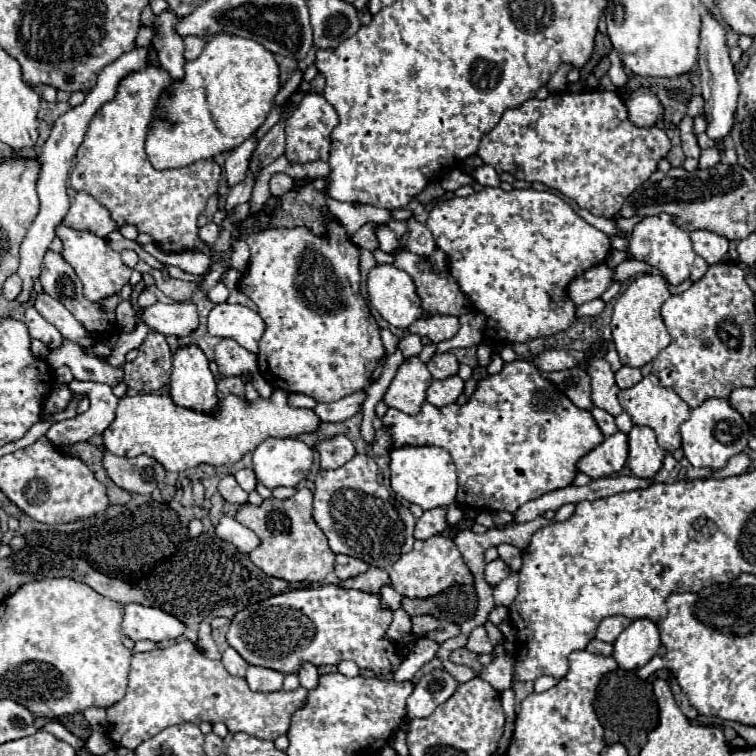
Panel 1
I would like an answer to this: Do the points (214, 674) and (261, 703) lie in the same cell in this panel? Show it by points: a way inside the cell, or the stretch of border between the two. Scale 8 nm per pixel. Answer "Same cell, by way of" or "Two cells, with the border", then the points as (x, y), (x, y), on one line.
Same cell, by way of (239, 696)

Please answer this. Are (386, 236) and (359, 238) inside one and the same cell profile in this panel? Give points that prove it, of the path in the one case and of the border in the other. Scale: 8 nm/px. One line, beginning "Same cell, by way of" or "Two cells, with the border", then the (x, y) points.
Two cells, with the border (379, 249), (379, 240), (376, 232), (378, 231), (378, 228), (381, 225)

